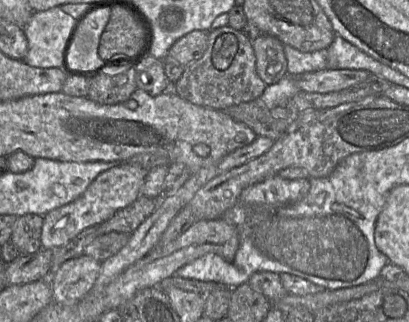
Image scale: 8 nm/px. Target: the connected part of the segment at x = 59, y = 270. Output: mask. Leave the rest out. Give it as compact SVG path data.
M82 254L55 268L48 278L53 303L71 305L80 301L94 286L101 263Z

